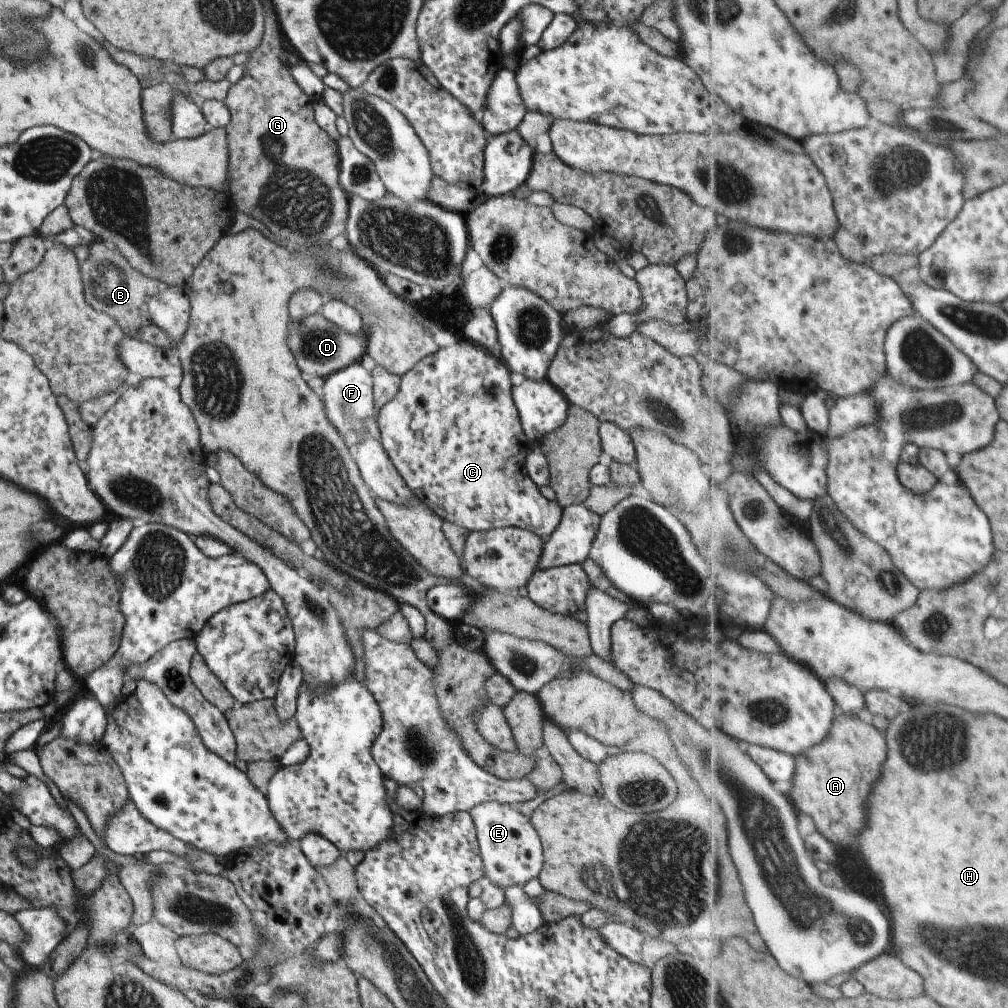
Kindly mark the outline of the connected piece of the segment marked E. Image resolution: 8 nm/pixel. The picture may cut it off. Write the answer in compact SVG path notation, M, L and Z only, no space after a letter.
M485 801L468 810L476 828L476 839L484 866L483 879L489 879L499 888L509 885L524 885L542 870L544 858L539 835L531 821L520 814L516 806Z

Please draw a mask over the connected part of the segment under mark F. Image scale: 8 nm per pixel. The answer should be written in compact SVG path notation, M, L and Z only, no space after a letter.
M353 363L325 378L321 386L322 407L326 412L329 424L338 432L347 450L354 451L360 437L367 434L365 426L360 423L362 418L371 417L376 413L372 399L372 378L359 363Z

